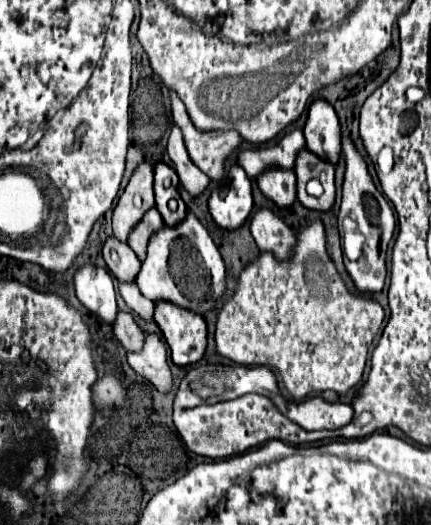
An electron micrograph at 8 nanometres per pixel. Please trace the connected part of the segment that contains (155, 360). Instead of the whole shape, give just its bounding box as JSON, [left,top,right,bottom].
[128,334,172,394]

